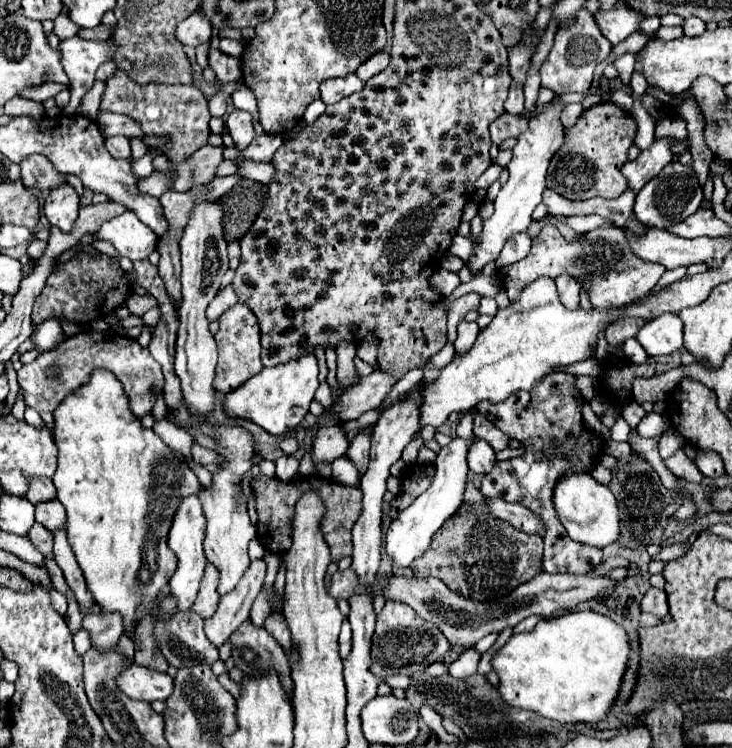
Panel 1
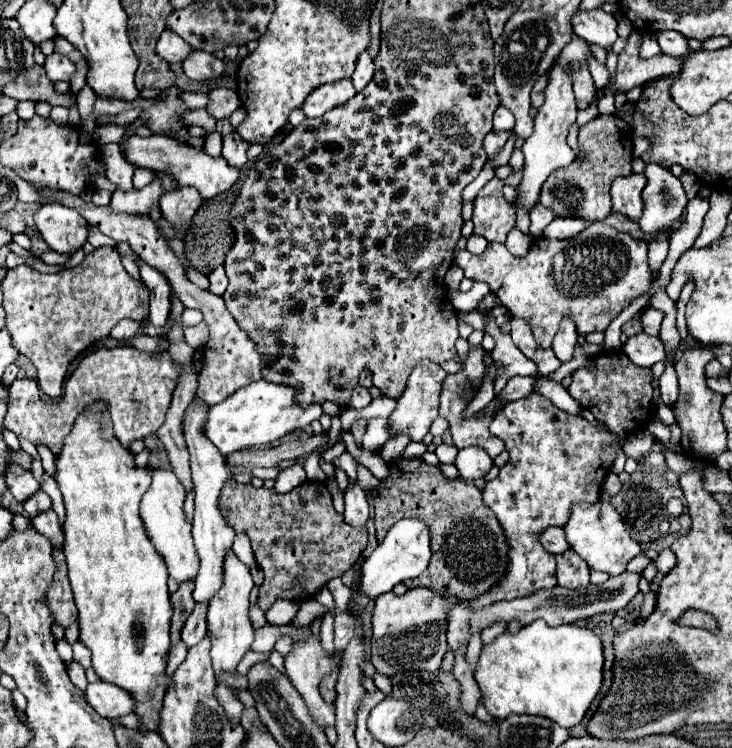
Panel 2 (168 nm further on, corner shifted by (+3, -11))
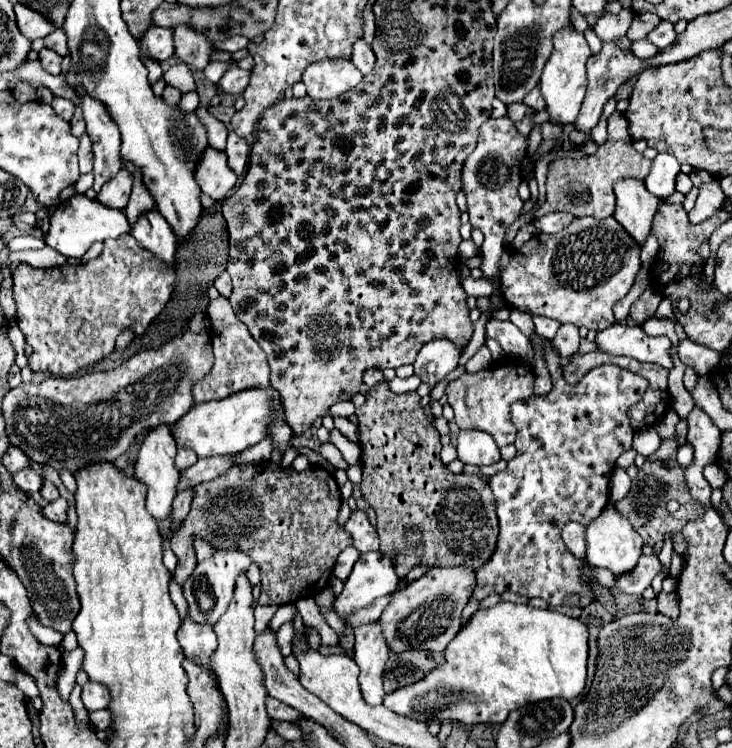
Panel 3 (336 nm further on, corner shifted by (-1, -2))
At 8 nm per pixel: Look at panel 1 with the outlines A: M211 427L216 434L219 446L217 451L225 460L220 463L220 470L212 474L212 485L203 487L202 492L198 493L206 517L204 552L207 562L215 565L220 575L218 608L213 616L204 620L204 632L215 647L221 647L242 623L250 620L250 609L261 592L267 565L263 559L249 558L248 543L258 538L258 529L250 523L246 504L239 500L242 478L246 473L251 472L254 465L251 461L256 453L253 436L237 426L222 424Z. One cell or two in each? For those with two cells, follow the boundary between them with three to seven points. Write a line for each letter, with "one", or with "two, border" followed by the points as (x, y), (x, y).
A: two, border (252, 560), (234, 588), (220, 598)

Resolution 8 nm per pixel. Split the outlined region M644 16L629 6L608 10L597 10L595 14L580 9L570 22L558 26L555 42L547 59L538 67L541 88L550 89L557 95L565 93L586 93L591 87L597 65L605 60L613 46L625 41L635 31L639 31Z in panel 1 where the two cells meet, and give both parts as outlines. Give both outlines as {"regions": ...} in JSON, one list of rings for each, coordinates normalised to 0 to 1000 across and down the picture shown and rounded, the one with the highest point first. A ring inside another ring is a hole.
{"regions":[[[[848,8],[831,13],[816,13],[810,25],[816,37],[836,60],[854,55],[867,41],[873,41],[880,21],[859,8]]],[[[792,12],[779,29],[762,35],[758,56],[747,79],[735,90],[739,118],[751,119],[761,127],[772,124],[801,124],[807,116],[816,87],[827,80],[839,60],[822,47],[802,12]]]]}

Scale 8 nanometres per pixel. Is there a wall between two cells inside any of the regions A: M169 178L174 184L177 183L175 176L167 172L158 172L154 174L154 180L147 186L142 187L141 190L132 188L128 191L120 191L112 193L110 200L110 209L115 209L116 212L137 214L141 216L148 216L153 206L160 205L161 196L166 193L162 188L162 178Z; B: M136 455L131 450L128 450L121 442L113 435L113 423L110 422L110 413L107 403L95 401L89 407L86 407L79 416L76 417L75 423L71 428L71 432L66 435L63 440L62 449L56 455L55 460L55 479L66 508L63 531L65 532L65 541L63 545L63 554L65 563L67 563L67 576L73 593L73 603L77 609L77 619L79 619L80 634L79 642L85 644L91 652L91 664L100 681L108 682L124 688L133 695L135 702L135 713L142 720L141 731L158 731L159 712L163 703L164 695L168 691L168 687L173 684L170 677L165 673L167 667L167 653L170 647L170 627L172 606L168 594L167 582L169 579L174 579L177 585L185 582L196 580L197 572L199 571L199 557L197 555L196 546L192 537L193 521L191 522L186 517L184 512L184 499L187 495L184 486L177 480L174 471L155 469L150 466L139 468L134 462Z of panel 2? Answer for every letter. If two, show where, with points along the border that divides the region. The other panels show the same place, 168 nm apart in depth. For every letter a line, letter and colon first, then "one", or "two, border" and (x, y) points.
A: one
B: two, border (155, 469), (139, 503), (139, 514), (143, 519), (147, 537), (164, 560), (169, 578)

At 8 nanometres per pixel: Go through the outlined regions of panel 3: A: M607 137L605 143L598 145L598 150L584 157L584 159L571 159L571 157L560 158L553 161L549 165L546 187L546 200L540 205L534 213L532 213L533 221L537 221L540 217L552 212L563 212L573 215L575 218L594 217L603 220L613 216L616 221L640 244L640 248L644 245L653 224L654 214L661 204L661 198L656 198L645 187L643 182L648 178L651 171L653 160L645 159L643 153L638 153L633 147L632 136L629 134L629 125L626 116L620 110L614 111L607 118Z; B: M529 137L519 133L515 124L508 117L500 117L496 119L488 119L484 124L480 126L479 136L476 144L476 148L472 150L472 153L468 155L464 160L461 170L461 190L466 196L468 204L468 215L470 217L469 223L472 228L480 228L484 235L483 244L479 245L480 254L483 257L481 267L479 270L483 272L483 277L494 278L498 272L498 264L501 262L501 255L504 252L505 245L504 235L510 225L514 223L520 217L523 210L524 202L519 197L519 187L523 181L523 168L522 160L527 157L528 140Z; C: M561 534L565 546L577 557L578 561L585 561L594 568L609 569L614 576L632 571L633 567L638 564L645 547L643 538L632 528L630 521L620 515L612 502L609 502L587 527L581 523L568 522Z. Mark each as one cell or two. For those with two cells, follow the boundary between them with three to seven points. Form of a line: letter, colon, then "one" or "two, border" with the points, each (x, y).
A: two, border (642, 182), (636, 178), (624, 178), (618, 180), (613, 185), (615, 196), (613, 215)
B: one
C: two, border (586, 527), (584, 529), (584, 541), (586, 543), (584, 560)

